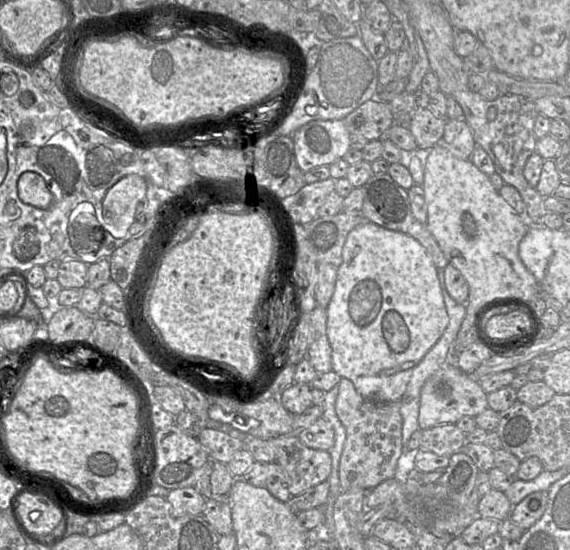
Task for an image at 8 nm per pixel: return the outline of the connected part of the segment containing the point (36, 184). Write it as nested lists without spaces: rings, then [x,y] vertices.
[[[36,172],[22,173],[17,182],[17,190],[23,203],[38,209],[49,208],[53,200],[48,183]]]

